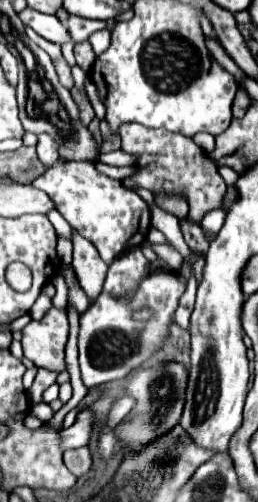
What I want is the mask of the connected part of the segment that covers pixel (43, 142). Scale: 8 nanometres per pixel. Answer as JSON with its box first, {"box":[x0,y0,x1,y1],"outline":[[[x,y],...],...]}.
{"box":[36,134,60,166],"outline":[[[48,134],[38,136],[36,150],[38,150],[38,158],[40,158],[40,162],[44,166],[54,166],[58,162],[58,158],[60,158],[58,156],[58,146],[56,146],[56,142],[52,138],[48,138]]]}

